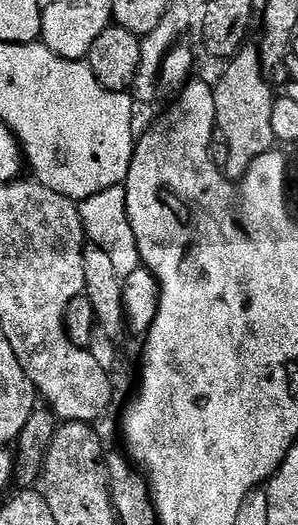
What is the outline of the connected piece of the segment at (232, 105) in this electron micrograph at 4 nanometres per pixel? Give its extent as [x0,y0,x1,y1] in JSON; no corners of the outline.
[212,43,277,182]

